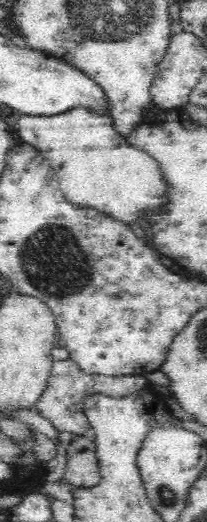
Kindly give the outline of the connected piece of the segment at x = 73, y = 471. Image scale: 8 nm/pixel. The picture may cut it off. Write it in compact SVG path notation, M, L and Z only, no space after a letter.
M75 436L66 446L66 471L63 475L74 488L93 487L100 482L99 458L96 443Z

